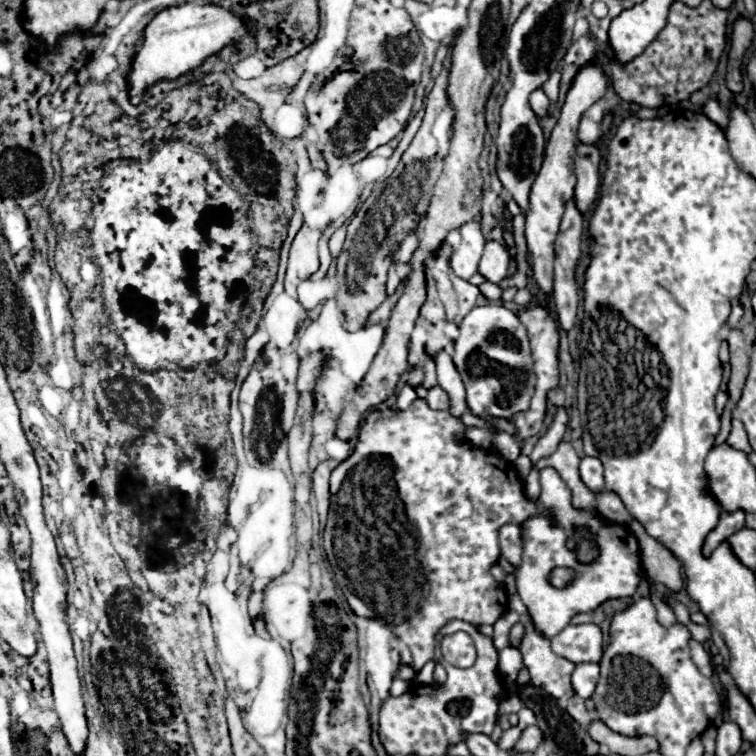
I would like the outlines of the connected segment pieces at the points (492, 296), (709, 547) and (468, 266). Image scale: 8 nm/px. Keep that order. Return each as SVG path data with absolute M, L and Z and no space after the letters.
M488 281L480 283L478 289L480 289L480 293L482 293L488 301L498 301L500 295L502 295L502 289L500 289L498 285L494 285L494 283L488 283Z
M734 511L734 513L722 513L720 515L720 521L716 525L714 531L710 531L704 539L704 545L702 545L702 553L704 557L708 557L718 545L722 545L726 539L730 539L732 533L740 531L744 527L744 517L746 513L744 511Z
M478 217L460 227L462 241L450 255L450 267L460 279L470 279L478 271L478 261L484 251L484 235Z

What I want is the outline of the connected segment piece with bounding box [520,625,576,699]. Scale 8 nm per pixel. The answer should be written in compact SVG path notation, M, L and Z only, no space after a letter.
M526 627L526 635L520 645L522 661L530 671L532 683L542 687L548 695L560 699L572 691L570 675L574 671L574 663L564 657L558 657L550 649L550 641L534 631L534 627Z

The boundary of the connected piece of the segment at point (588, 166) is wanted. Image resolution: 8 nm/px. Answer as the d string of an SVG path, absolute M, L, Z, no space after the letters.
M578 145L576 151L576 189L574 189L574 201L576 209L580 209L582 215L590 211L590 205L598 199L600 189L600 151L594 145Z

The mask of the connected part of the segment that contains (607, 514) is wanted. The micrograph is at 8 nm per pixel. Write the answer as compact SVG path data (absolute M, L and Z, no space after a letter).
M604 491L600 495L596 495L596 501L598 501L598 513L606 519L606 521L612 521L612 523L630 523L630 513L628 509L624 507L624 503L620 501L620 497L612 491Z

